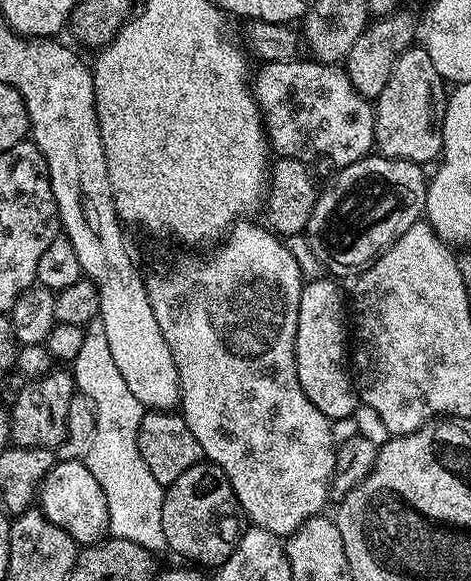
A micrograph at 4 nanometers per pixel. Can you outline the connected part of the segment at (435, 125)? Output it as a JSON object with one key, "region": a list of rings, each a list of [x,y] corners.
{"region":[[[415,44],[399,54],[392,76],[388,76],[388,84],[384,84],[384,92],[380,92],[373,103],[377,153],[384,158],[433,163],[442,153],[442,121],[446,115],[447,97],[447,83],[436,72],[431,57],[421,45]]]}

